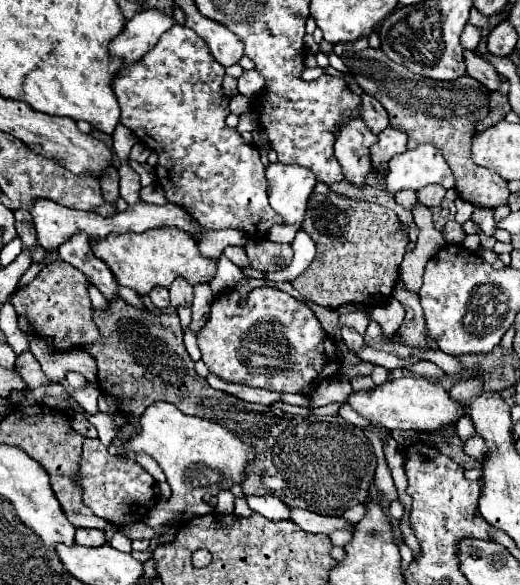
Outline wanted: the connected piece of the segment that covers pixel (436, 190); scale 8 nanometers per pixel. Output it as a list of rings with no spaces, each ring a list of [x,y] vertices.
[[[427,185],[425,189],[419,189],[417,191],[417,199],[421,203],[425,203],[427,207],[435,207],[435,205],[441,205],[445,197],[445,189],[441,185]]]

